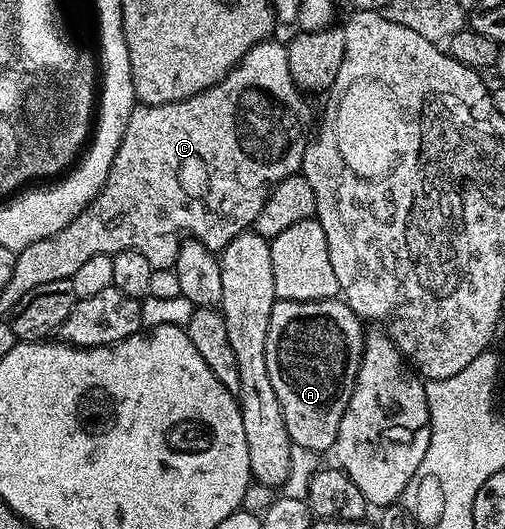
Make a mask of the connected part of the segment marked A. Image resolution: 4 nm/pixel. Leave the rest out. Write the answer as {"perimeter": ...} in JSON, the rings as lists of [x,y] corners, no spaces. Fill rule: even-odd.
{"perimeter":[[[282,298],[271,308],[271,324],[267,324],[267,373],[275,387],[275,396],[283,408],[283,420],[287,424],[289,441],[299,448],[332,451],[337,445],[339,420],[347,412],[347,404],[353,395],[355,380],[359,372],[361,354],[365,351],[366,327],[362,319],[344,300],[324,298],[300,302]]]}

